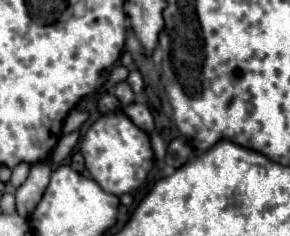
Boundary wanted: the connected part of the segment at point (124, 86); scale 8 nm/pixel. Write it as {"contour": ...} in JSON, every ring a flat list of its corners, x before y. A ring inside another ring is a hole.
{"contour":[[119,82,119,84,115,86,113,94,117,96,117,100,119,100,123,106,129,106,129,104,135,102,135,94,133,94,133,90,129,88,127,82]]}

